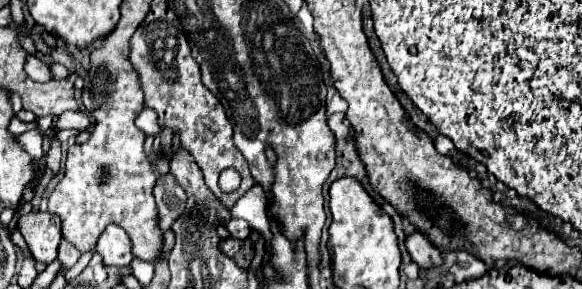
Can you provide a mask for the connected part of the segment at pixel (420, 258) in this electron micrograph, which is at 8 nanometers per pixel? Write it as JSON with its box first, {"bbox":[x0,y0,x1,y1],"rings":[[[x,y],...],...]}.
{"bbox":[406,232,442,270],"rings":[[[414,232],[412,236],[408,236],[406,240],[406,248],[410,252],[412,262],[416,262],[422,270],[428,268],[436,268],[442,264],[442,254],[436,246],[430,244],[430,240],[426,236],[422,236],[420,232]]]}

